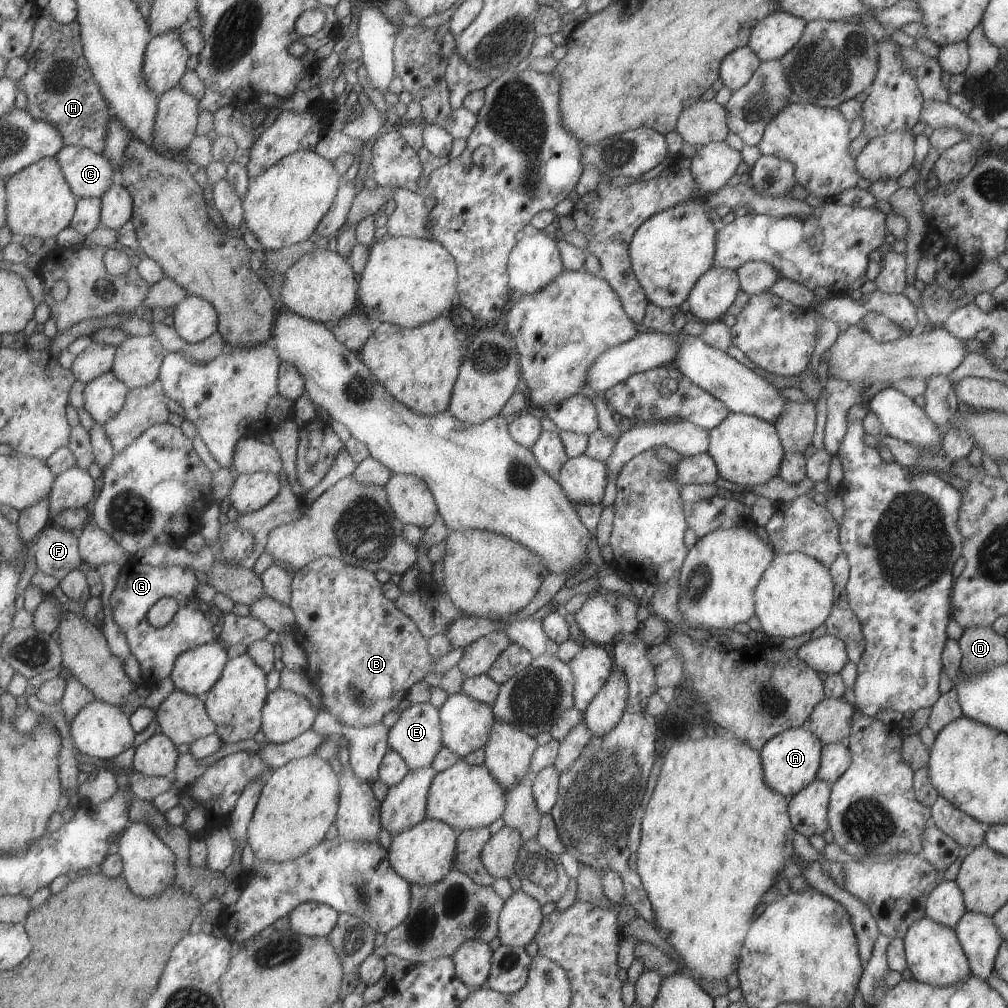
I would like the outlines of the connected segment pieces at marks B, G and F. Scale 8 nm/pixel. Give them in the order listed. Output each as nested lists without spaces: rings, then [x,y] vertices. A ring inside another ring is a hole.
[[[320,557],[292,576],[289,608],[293,612],[301,646],[307,652],[307,678],[321,695],[317,711],[325,711],[345,727],[365,727],[381,723],[385,714],[395,710],[413,684],[430,672],[428,639],[402,614],[393,601],[384,598],[381,584],[369,570],[350,566],[337,558]]]
[[[133,558],[123,567],[117,588],[109,602],[104,604],[113,608],[115,622],[127,636],[131,652],[140,664],[142,681],[147,687],[156,686],[164,678],[172,677],[177,660],[185,652],[218,640],[213,632],[214,619],[208,613],[201,612],[196,602],[197,583],[194,570],[188,566],[153,567]],[[164,597],[175,598],[180,610],[170,624],[157,629],[147,616],[151,608]]]
[[[55,524],[48,525],[36,540],[38,569],[60,582],[83,562],[80,554],[80,538],[73,531]]]

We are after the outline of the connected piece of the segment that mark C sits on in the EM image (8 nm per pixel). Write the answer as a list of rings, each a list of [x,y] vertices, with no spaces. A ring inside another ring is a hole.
[[[65,145],[56,158],[78,198],[102,198],[117,181],[112,163],[93,150]]]

